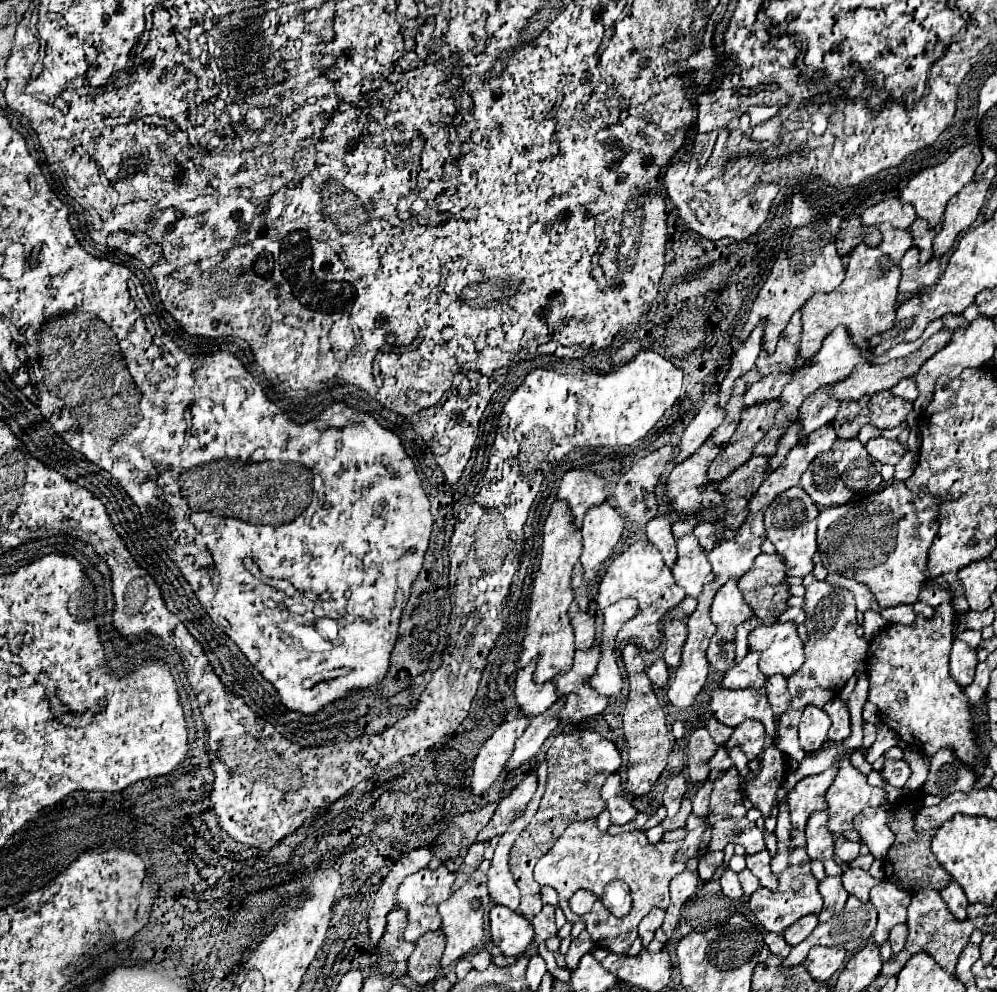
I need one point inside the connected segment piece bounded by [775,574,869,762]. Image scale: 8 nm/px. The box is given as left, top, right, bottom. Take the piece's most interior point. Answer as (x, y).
(833, 651)

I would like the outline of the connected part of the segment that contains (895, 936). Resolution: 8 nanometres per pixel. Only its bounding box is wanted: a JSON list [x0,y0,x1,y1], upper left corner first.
[889,924,909,954]

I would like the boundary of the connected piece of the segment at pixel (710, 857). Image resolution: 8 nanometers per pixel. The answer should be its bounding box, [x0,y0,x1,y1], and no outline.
[699,850,723,882]

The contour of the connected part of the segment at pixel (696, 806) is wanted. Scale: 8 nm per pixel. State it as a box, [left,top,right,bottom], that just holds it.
[693,780,711,816]

